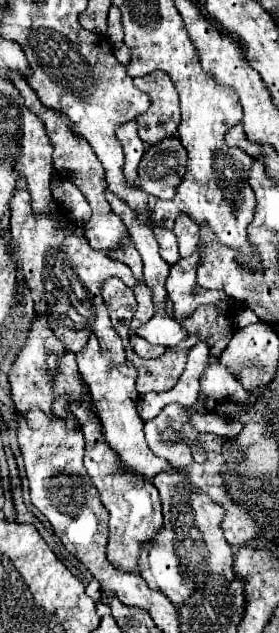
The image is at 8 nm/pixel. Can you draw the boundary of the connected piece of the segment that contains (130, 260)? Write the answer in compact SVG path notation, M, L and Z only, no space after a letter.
M125 239L117 249L111 249L109 251L109 257L115 259L115 261L121 261L125 263L129 269L135 275L137 281L143 279L143 263L141 263L141 255L137 253L135 245L131 243L131 239Z

